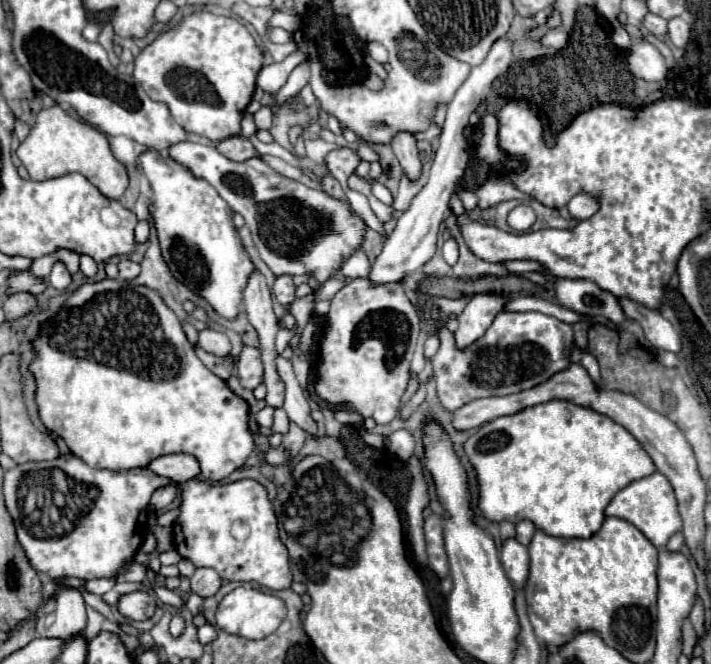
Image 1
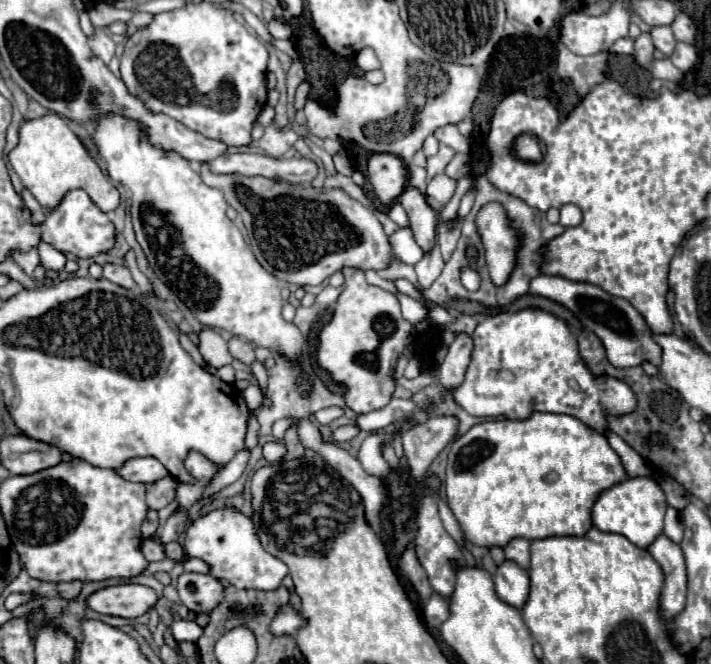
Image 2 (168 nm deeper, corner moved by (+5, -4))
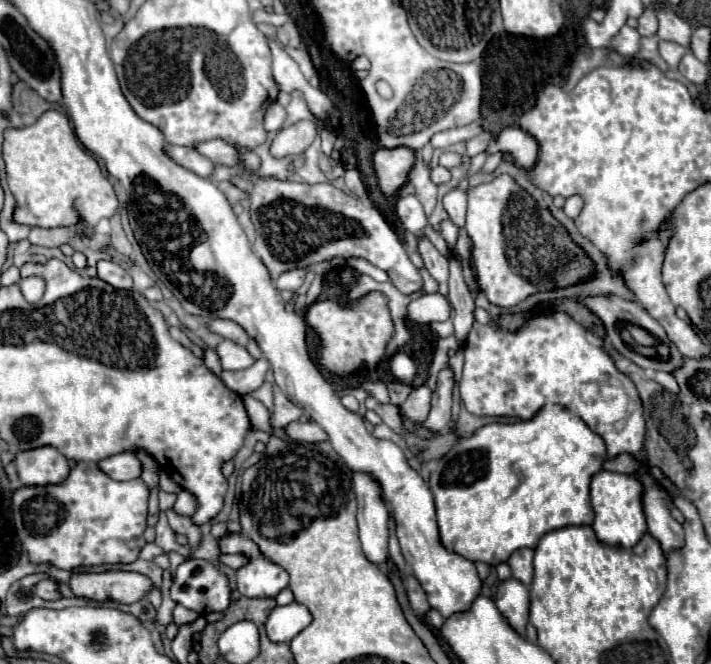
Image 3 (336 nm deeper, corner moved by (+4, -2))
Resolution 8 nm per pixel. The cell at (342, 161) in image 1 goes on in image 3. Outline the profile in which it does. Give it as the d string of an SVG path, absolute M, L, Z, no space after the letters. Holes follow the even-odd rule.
M165 145L165 153L175 161L175 163L181 163L181 167L193 171L195 175L201 175L201 177L209 177L213 173L213 163L203 157L201 153L197 153L197 149L191 149L191 147L179 147L179 145Z

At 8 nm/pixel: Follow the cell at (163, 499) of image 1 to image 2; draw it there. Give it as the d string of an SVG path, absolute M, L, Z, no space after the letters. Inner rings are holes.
M164 477L160 481L146 485L146 503L150 509L162 509L176 499L178 481L174 477Z

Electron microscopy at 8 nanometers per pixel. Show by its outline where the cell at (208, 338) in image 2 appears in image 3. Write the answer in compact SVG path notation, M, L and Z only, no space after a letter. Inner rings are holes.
M225 339L219 347L217 347L217 355L221 359L221 365L223 369L229 369L229 371L241 371L241 369L247 369L255 363L255 359L249 355L249 351L229 339Z

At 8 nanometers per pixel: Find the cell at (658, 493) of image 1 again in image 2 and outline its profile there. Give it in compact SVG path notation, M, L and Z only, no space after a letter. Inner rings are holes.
M632 477L624 483L618 483L604 493L600 493L598 501L592 507L592 521L594 527L606 533L618 533L628 537L634 545L646 549L652 545L656 537L662 535L664 529L664 515L666 515L666 497L660 485L650 477Z

